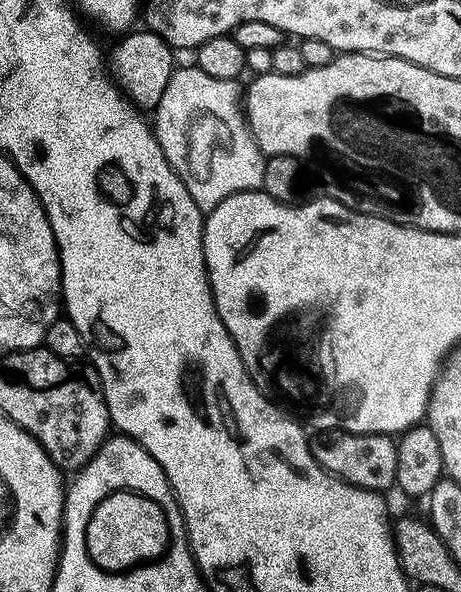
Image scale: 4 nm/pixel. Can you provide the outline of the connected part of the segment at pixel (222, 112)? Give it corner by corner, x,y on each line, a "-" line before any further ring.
179,66
169,78
169,86
165,86
161,102
153,110
153,131
157,142
171,168
182,178
183,185
204,213
212,212
217,204
225,202
225,198
234,192
254,192
263,186
265,157
247,124
245,96
239,86
234,80
209,78
209,74
197,66

